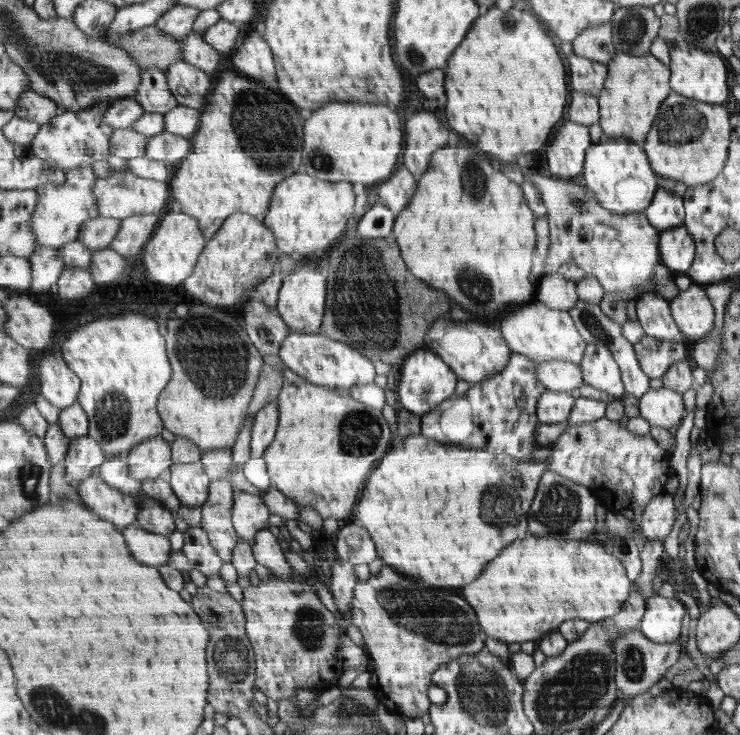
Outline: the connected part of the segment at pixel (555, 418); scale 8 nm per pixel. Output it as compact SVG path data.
M545 391L539 397L537 416L543 424L559 424L569 420L569 415L577 403L577 398L569 392Z

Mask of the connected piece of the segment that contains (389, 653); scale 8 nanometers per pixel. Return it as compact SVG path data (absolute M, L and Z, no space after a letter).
M382 565L378 573L370 575L367 580L357 584L351 606L354 615L353 624L362 633L368 653L371 652L369 690L379 696L382 704L396 716L419 719L425 714L430 714L433 703L427 696L427 690L433 684L433 674L442 665L449 664L455 658L459 658L463 654L477 654L487 646L486 642L481 640L481 636L477 636L473 648L469 646L469 650L465 650L465 652L461 650L461 646L433 644L431 640L427 640L427 644L425 644L425 636L419 636L415 632L409 632L407 628L397 626L377 598L379 598L379 592L385 590L387 586L409 586L409 584L415 584L415 580L407 580L395 568Z

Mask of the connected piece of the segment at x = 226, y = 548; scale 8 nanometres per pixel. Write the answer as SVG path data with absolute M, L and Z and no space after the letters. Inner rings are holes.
M215 480L210 484L208 502L202 507L202 527L224 562L232 562L240 540L232 520L234 492L230 480Z

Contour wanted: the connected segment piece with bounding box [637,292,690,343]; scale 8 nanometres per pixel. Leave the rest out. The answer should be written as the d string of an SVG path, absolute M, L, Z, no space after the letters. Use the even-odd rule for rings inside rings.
M645 292L637 300L637 318L645 334L666 341L690 343L681 334L673 316L670 301L653 293Z

